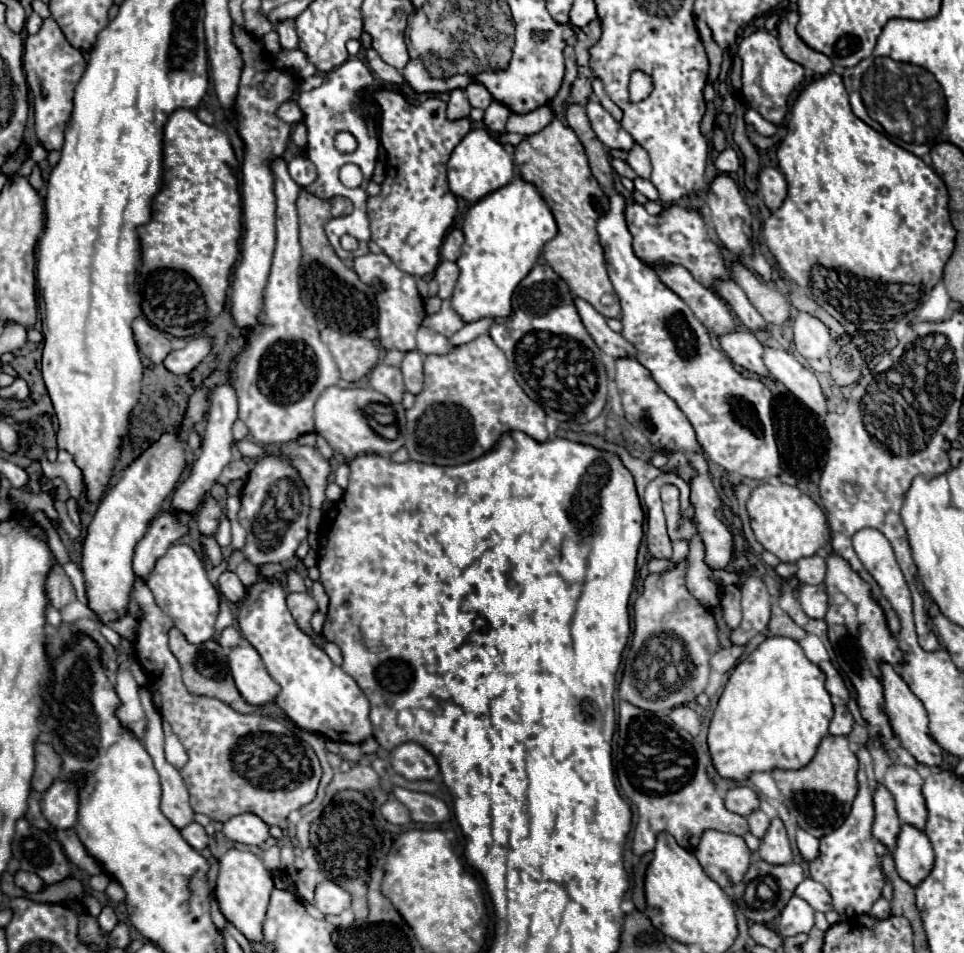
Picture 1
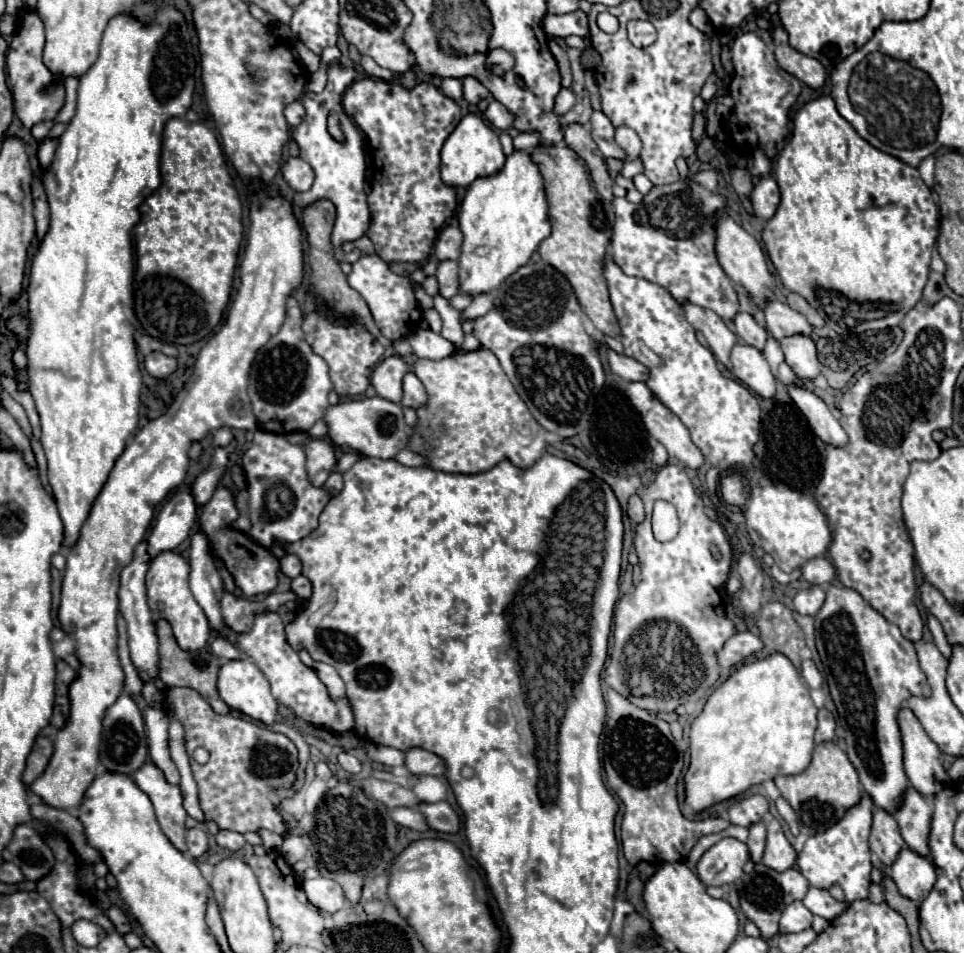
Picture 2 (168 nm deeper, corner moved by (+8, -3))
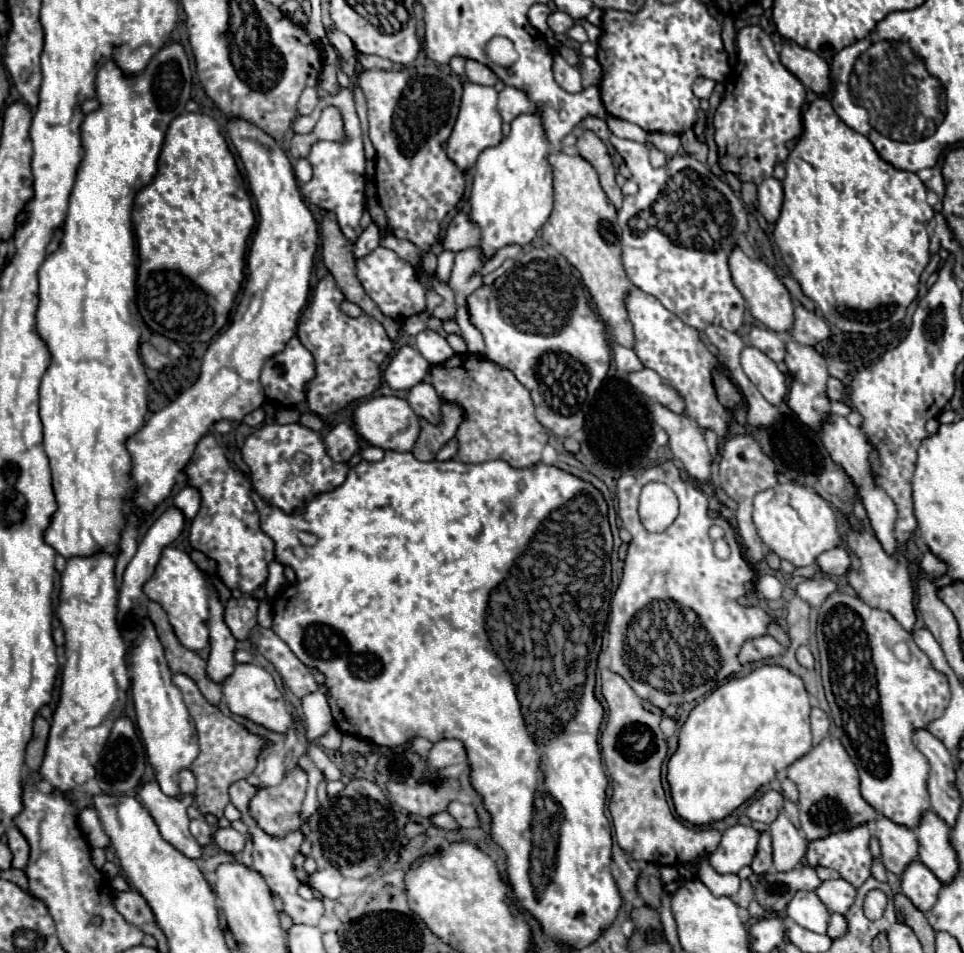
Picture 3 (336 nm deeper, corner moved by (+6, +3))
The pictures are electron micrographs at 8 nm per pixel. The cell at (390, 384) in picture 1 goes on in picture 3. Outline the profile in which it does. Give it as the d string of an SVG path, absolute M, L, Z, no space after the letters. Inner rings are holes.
M403 345L383 371L383 379L393 391L407 391L411 385L417 385L425 379L427 369L429 361L425 361L417 349Z

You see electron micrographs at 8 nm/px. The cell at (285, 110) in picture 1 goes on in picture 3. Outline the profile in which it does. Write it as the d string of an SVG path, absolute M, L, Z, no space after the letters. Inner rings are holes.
M307 87L307 89L301 93L299 101L297 101L297 111L299 111L299 115L311 115L317 103L319 103L319 93L317 93L313 87Z

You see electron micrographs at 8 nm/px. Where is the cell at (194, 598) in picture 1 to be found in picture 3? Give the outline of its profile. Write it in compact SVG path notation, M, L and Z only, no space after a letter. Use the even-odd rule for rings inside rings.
M165 547L161 553L161 559L155 567L155 573L151 579L143 585L143 593L159 603L167 617L169 623L175 629L177 639L181 641L183 647L191 651L201 651L203 647L209 645L209 629L207 629L207 587L201 571L193 563L193 559L175 547Z

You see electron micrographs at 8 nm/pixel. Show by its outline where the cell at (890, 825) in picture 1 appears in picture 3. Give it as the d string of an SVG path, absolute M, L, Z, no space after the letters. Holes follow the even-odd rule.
M887 817L875 821L875 837L881 845L881 859L887 871L901 875L903 869L917 857L917 837L913 829L893 823Z

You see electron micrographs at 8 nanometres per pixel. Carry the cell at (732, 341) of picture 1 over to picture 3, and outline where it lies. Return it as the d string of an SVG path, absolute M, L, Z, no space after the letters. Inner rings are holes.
M745 347L741 351L741 367L763 393L763 397L767 397L767 401L773 405L779 405L783 401L787 393L785 375L777 369L777 363L773 359L769 359L757 347Z

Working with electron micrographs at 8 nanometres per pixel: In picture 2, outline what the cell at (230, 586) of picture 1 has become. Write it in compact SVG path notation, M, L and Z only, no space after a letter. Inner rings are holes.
M285 591L285 593L269 593L263 601L251 601L243 597L235 597L231 593L223 593L221 597L221 611L225 617L227 627L231 627L235 633L245 633L253 627L253 619L259 613L277 613L281 605L295 601L295 593Z

